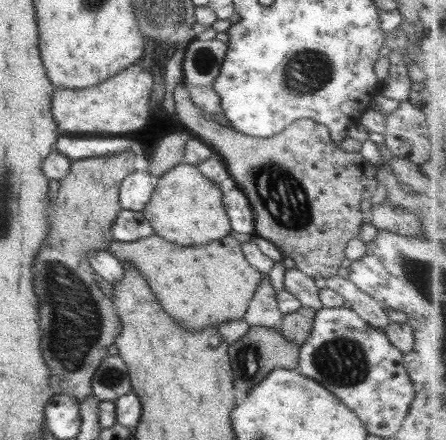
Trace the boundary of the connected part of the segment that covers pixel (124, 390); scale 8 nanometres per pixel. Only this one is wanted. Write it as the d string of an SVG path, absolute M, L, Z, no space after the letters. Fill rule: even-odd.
M119 355L101 358L91 376L92 395L100 401L115 401L132 390L125 363Z

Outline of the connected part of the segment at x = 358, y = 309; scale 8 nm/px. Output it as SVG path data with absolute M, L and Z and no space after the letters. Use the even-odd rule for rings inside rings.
M335 275L325 279L325 286L343 297L343 302L351 304L348 308L353 310L361 320L365 320L369 326L385 328L387 322L386 310L376 300L361 292L357 286L353 286L349 280Z

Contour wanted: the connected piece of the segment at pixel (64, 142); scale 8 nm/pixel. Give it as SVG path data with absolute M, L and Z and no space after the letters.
M58 135L53 144L55 151L65 155L70 161L79 161L94 156L111 156L121 150L132 150L137 142L125 140L121 136L79 136Z

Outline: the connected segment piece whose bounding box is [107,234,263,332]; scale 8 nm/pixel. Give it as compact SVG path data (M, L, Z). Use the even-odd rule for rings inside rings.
M157 234L135 242L107 244L109 254L120 263L129 262L151 288L163 312L183 330L199 332L227 320L242 320L263 274L255 270L243 256L239 241L227 235L197 246L179 246Z

